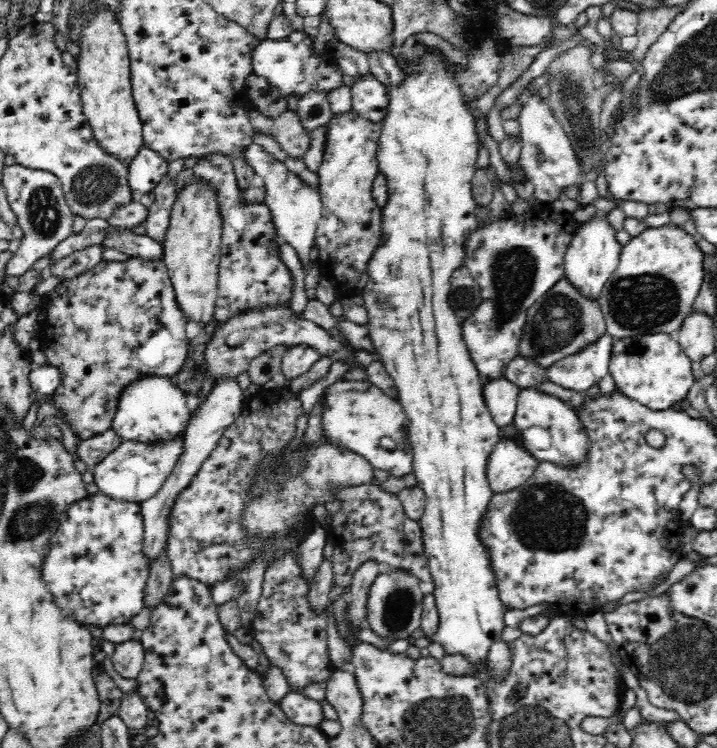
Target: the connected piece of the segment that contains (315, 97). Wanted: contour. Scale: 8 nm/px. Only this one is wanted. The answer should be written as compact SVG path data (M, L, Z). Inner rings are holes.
M322 93L305 94L298 101L297 108L300 125L307 132L328 125L333 117L327 96L322 95Z

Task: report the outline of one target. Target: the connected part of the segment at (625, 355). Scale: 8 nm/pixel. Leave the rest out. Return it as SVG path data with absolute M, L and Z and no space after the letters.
M666 333L615 340L612 358L609 358L609 373L613 376L616 390L650 410L670 409L677 402L681 403L696 382L691 358L682 350L676 336Z

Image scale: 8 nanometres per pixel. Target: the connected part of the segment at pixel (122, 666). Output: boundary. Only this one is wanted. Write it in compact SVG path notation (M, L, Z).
M138 639L117 643L111 658L114 669L119 675L135 679L142 671L145 662L145 650Z

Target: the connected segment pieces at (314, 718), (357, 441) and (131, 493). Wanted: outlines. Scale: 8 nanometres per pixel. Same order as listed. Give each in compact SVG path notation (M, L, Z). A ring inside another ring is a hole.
M298 691L286 694L280 701L280 708L296 726L312 726L320 729L326 719L321 702L310 699Z
M362 379L332 383L332 386L323 392L320 401L324 401L320 417L328 441L360 454L372 468L386 470L392 476L402 477L412 472L412 451L407 435L409 420L404 407L397 399L392 399L375 384ZM384 436L396 442L394 451L384 450L380 446L380 440Z
M180 437L166 442L122 441L102 462L92 466L92 480L98 492L110 498L140 504L158 493L160 486L175 469L182 450L183 438Z

